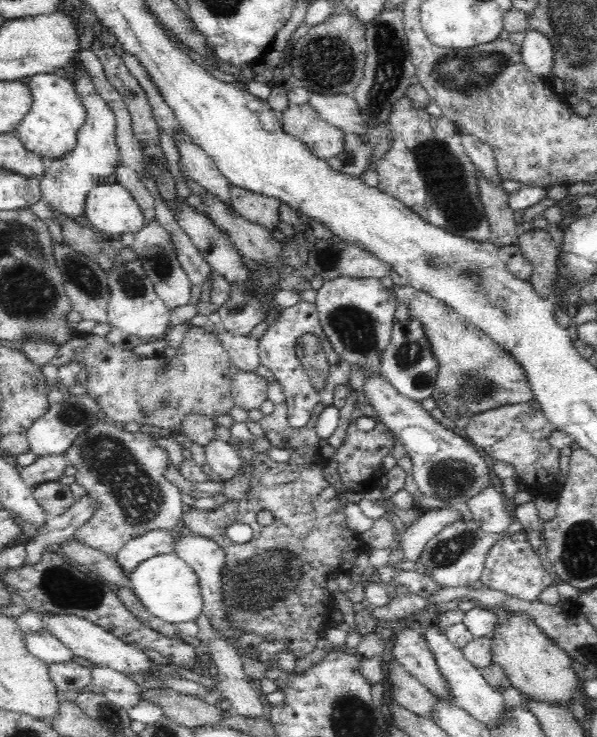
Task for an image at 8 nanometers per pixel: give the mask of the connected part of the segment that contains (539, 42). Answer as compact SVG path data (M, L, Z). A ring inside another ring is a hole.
M529 28L522 46L521 56L528 69L543 77L550 76L555 62L555 49L547 34Z

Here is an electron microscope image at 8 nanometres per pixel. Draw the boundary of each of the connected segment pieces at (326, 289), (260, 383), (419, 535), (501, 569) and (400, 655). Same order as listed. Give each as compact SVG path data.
M340 278L324 282L316 292L316 308L318 309L318 317L320 324L328 340L332 343L334 350L344 357L348 363L358 368L364 368L367 373L370 371L380 373L380 355L382 351L389 345L391 332L394 326L394 312L399 305L395 299L391 288L384 287L377 278Z
M237 369L231 380L231 397L235 406L250 410L260 408L267 399L268 380L252 371Z
M453 508L434 509L426 511L400 537L403 557L412 562L418 562L428 542L437 536L446 526L456 523L462 514Z
M524 532L517 533L514 538L506 537L500 539L485 556L485 567L480 580L482 584L496 591L504 592L516 599L534 601L539 600L539 595L548 586L556 583L555 577L548 573L543 567L544 559L536 554L526 541Z
M407 625L396 632L392 654L416 680L426 685L434 696L452 697L443 684L434 655L431 654L418 626Z

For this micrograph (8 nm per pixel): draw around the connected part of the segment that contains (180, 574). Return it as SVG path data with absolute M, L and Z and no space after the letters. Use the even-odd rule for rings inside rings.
M174 553L153 556L142 561L129 575L129 584L136 599L154 617L170 624L192 622L204 610L203 598L194 571Z

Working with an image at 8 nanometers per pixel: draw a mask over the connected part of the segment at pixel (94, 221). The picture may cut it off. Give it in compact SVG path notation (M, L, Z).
M111 181L90 189L83 208L83 221L110 241L145 226L143 212L132 193Z

